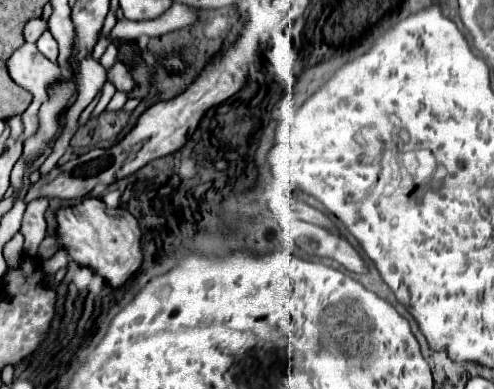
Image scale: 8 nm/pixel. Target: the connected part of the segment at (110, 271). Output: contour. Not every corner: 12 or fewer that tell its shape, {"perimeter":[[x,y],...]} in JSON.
{"perimeter":[[85,198],[57,210],[39,246],[111,286],[141,266],[141,230],[125,208]]}

